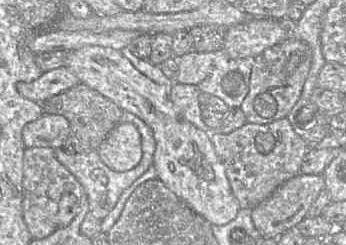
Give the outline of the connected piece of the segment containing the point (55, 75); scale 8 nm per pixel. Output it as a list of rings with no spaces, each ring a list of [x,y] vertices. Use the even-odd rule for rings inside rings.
[[[66,66],[55,68],[48,72],[42,73],[36,80],[32,82],[18,83],[18,93],[36,103],[45,100],[66,91],[76,84],[79,79]]]

